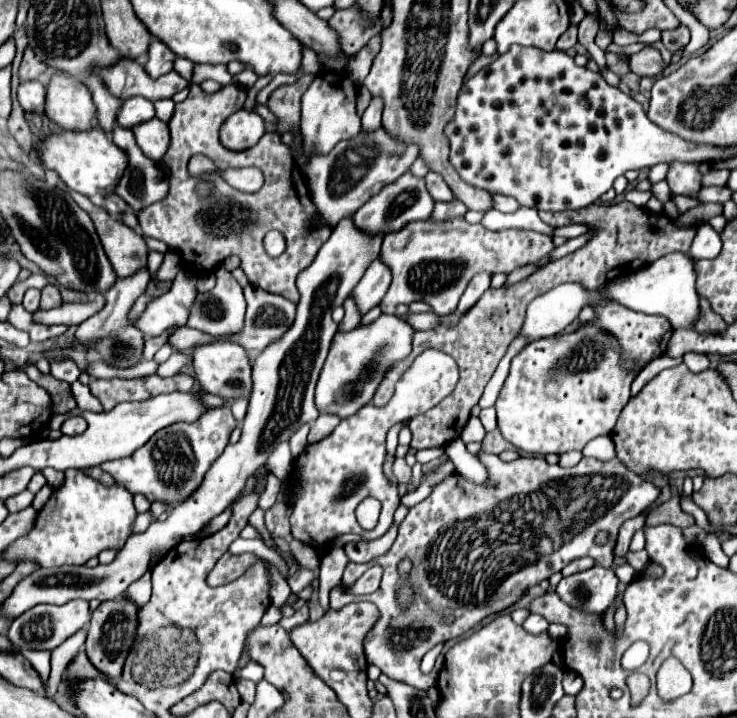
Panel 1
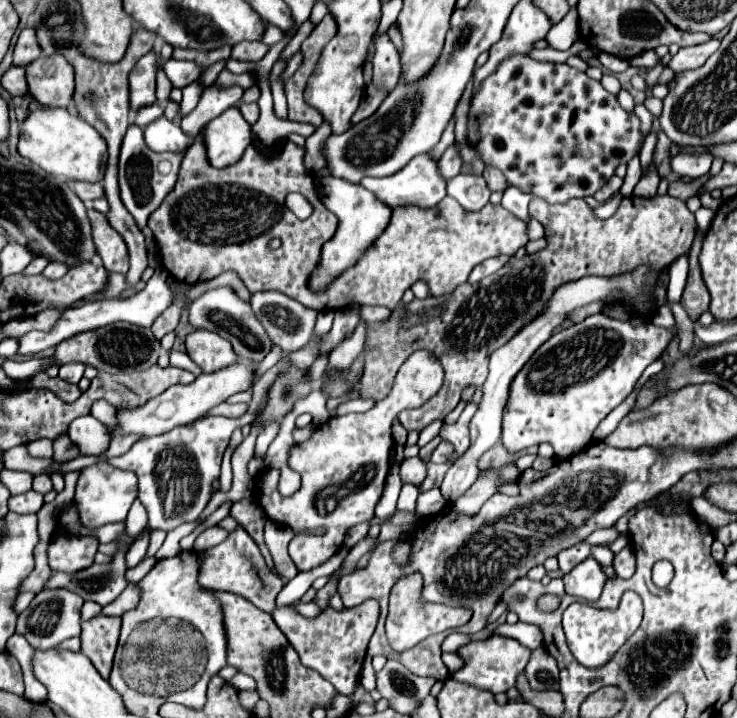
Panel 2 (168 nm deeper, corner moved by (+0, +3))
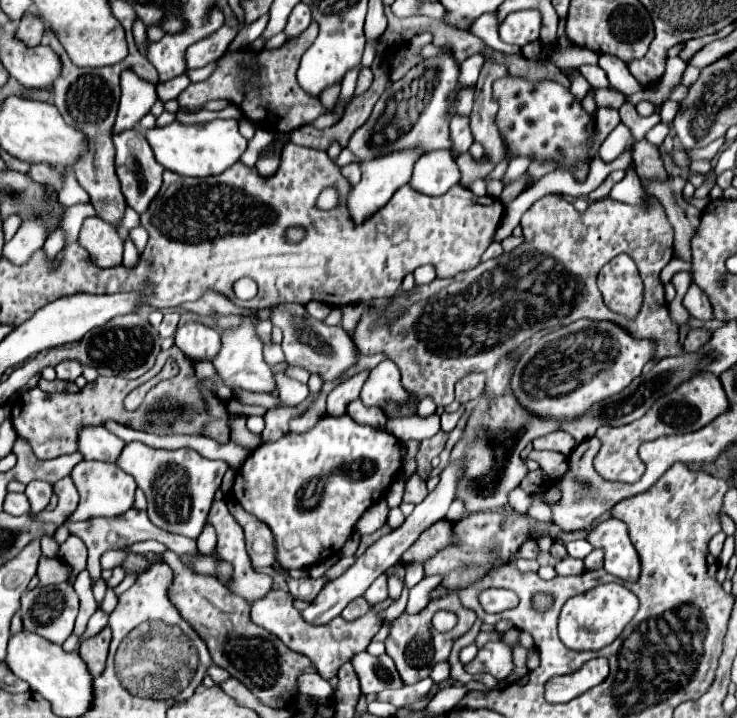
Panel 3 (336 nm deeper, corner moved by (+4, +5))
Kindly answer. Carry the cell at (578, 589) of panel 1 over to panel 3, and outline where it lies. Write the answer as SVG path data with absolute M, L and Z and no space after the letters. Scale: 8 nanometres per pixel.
M566 557L566 559L558 561L556 573L558 575L564 575L564 577L568 577L568 575L582 575L582 573L586 573L586 567L584 567L584 561L582 559Z

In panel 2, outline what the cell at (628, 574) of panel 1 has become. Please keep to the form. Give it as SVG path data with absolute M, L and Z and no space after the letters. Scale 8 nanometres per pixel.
M596 545L596 547L592 547L592 557L602 565L610 565L614 559L614 553L604 545Z

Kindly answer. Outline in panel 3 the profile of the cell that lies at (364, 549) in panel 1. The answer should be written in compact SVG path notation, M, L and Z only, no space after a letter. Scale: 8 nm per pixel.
M272 589L272 593L268 593L264 599L254 601L250 615L256 625L274 633L292 651L306 655L314 663L314 667L318 669L320 677L324 677L324 679L336 677L342 663L350 661L358 651L364 651L368 647L368 643L372 641L372 637L380 629L380 617L374 611L370 611L364 617L358 617L354 621L346 621L342 617L336 617L328 625L308 625L308 621L304 621L300 611L294 607L294 597L286 591L280 591L280 589Z

